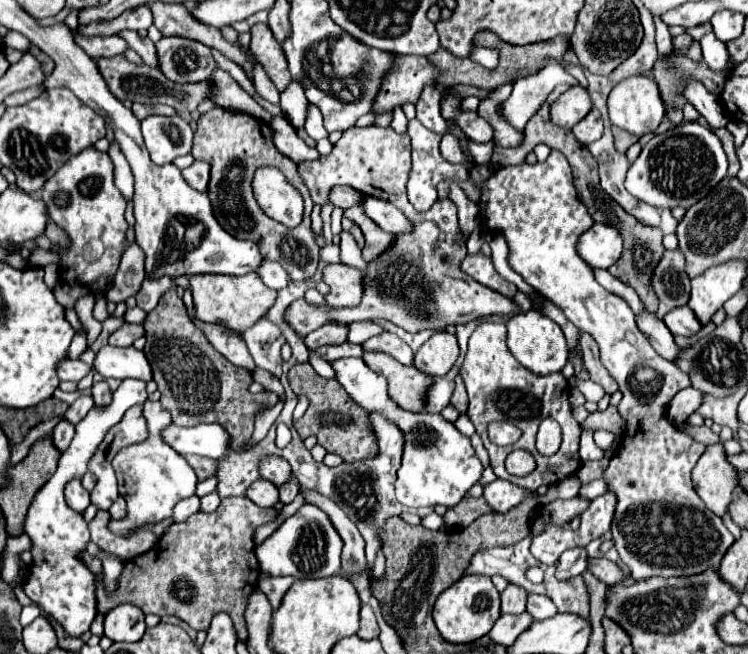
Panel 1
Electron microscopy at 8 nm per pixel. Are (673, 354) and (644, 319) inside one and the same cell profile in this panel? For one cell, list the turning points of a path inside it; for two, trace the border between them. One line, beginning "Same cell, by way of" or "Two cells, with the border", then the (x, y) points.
Same cell, by way of (662, 337)

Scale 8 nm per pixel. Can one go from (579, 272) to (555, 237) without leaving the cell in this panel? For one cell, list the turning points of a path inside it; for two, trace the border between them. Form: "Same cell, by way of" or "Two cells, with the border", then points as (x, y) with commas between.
Same cell, by way of (564, 253)

